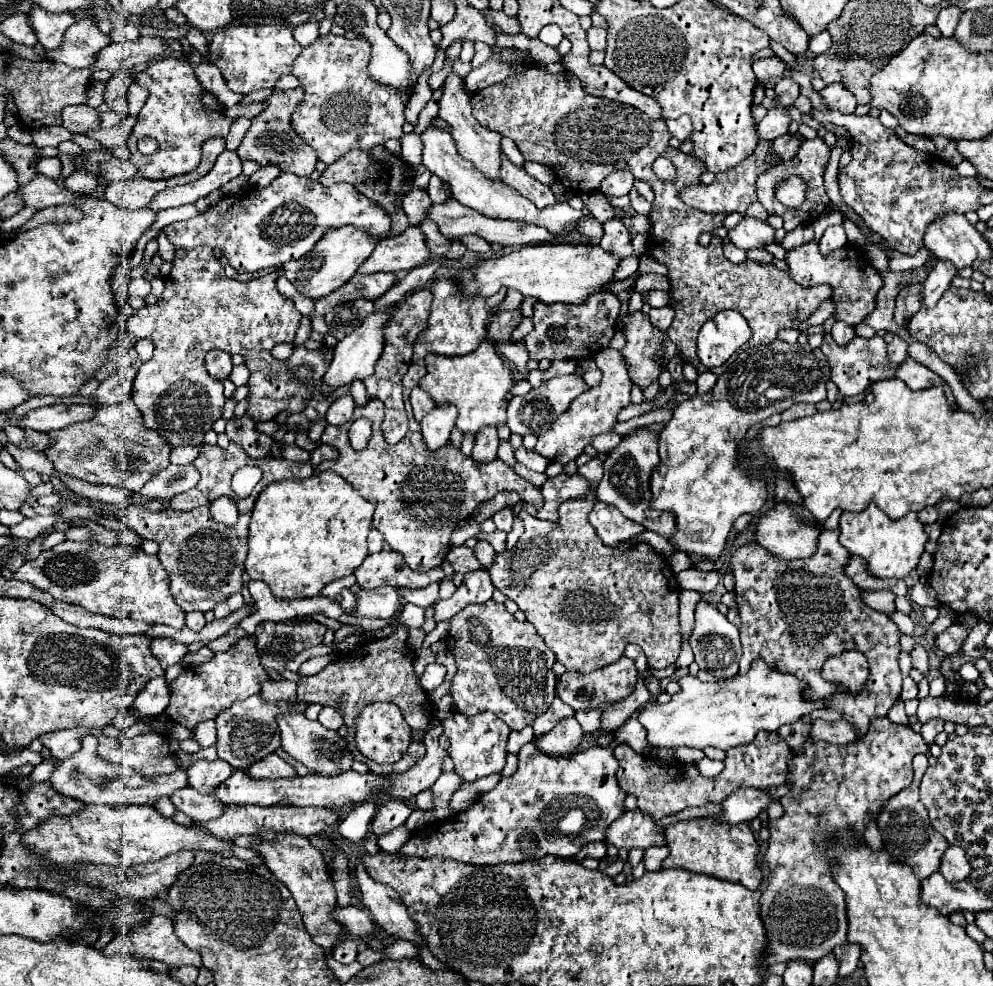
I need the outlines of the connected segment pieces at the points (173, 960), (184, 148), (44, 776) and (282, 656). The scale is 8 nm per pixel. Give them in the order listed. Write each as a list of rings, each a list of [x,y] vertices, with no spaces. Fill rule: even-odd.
[[[152,917],[152,919],[146,919],[144,925],[136,927],[134,931],[130,933],[120,933],[120,935],[114,935],[114,939],[102,949],[104,955],[136,955],[140,959],[158,959],[158,961],[164,961],[168,967],[180,967],[180,965],[196,965],[200,967],[202,965],[202,959],[200,959],[200,953],[198,951],[192,951],[188,949],[184,943],[178,941],[178,937],[174,935],[174,925],[172,925],[172,919],[168,917]]]
[[[170,57],[170,59],[160,59],[156,63],[152,63],[148,69],[140,71],[136,75],[136,83],[142,85],[144,89],[150,91],[140,115],[138,115],[138,123],[134,125],[134,131],[130,133],[128,137],[128,147],[130,147],[130,161],[132,165],[138,169],[138,177],[144,177],[144,179],[168,179],[168,177],[174,177],[174,175],[184,175],[184,173],[190,173],[198,167],[200,163],[200,147],[206,139],[210,137],[226,137],[228,135],[228,129],[232,125],[232,121],[228,121],[224,117],[224,109],[222,105],[216,101],[216,97],[208,91],[202,89],[200,81],[196,79],[194,75],[194,69],[190,67],[188,61],[180,61],[176,57]],[[140,137],[154,137],[158,141],[158,151],[154,155],[142,155],[138,149],[136,149],[136,141]]]
[[[46,759],[46,761],[42,761],[40,765],[36,765],[30,775],[32,775],[32,779],[36,779],[36,781],[48,781],[50,775],[54,773],[54,767],[56,767],[56,763],[54,763],[52,759]]]
[[[264,621],[256,627],[256,649],[264,669],[284,671],[286,663],[300,651],[320,645],[324,641],[326,625],[306,621],[298,625],[284,625]]]

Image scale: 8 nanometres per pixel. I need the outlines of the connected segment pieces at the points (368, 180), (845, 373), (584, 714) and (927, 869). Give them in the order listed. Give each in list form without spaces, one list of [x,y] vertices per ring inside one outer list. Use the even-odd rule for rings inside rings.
[[[380,145],[380,147],[374,147],[372,151],[348,151],[348,155],[344,155],[344,159],[338,159],[336,163],[332,163],[324,169],[320,183],[324,183],[324,185],[352,183],[352,185],[360,187],[360,191],[364,191],[364,195],[376,199],[392,215],[392,235],[398,235],[410,223],[408,223],[408,217],[404,215],[404,211],[394,205],[394,199],[398,193],[406,193],[408,189],[412,189],[412,185],[408,185],[410,179],[412,179],[412,167],[406,165],[400,157],[388,153]]]
[[[826,335],[820,349],[828,357],[828,363],[832,369],[832,381],[836,383],[836,387],[840,389],[842,395],[860,395],[862,391],[866,391],[872,383],[876,383],[880,379],[894,379],[896,371],[900,367],[900,363],[892,363],[888,359],[886,341],[878,335],[872,339],[854,337],[852,343],[848,343],[846,347],[834,347],[834,339],[830,335]],[[834,355],[836,355],[836,361],[834,361]]]
[[[604,703],[602,707],[596,707],[596,709],[582,709],[582,711],[576,711],[576,721],[582,725],[582,731],[584,733],[594,733],[600,729],[602,725],[602,713],[604,709],[610,707],[610,703]]]
[[[916,755],[914,757],[916,775],[914,775],[912,785],[906,787],[904,791],[900,791],[898,795],[894,795],[892,799],[888,799],[888,803],[882,809],[882,815],[876,821],[878,829],[882,833],[882,839],[884,839],[884,849],[890,853],[890,857],[894,861],[912,867],[912,871],[918,879],[926,879],[928,875],[938,871],[940,859],[942,859],[944,851],[948,849],[948,841],[930,825],[928,811],[922,805],[922,801],[918,799],[920,779],[922,779],[926,769],[928,769],[928,757],[926,755]]]

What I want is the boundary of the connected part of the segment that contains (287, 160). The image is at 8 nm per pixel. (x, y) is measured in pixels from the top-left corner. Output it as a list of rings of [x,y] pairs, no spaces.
[[[300,87],[296,89],[274,89],[274,93],[264,101],[264,111],[256,117],[252,117],[252,125],[246,131],[240,147],[236,153],[242,161],[250,159],[260,165],[276,165],[284,173],[296,173],[296,175],[310,175],[316,169],[318,153],[312,149],[292,127],[292,111],[302,103],[304,91]]]

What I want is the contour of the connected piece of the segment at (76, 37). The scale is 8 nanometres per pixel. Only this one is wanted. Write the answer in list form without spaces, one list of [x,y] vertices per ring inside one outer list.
[[[92,15],[84,17],[82,21],[76,21],[68,31],[64,33],[62,47],[48,51],[50,61],[66,63],[70,67],[88,67],[94,59],[94,55],[104,49],[110,43],[110,35],[104,35],[92,21]]]

